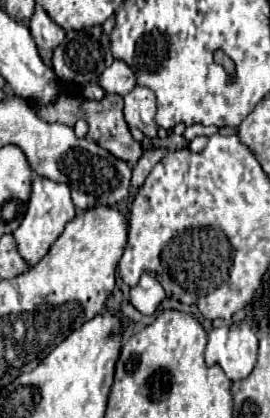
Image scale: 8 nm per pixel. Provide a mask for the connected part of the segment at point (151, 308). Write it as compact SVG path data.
M144 273L140 281L130 289L130 303L142 313L142 315L152 315L160 301L166 297L162 285L156 281L156 277Z

